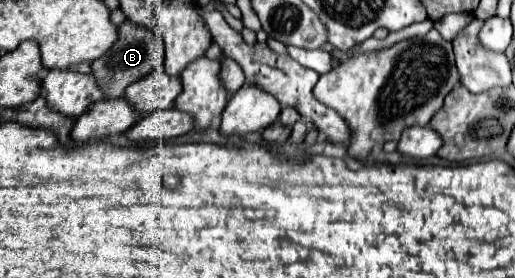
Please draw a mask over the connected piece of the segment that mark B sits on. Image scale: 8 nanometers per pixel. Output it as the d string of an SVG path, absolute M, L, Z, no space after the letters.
M124 20L118 30L120 30L120 38L112 46L112 50L108 50L104 56L100 56L98 60L92 62L92 74L98 82L98 86L104 90L106 98L122 98L124 90L132 82L144 78L150 70L154 70L156 66L160 66L164 62L164 40L156 32L136 26L128 20Z

